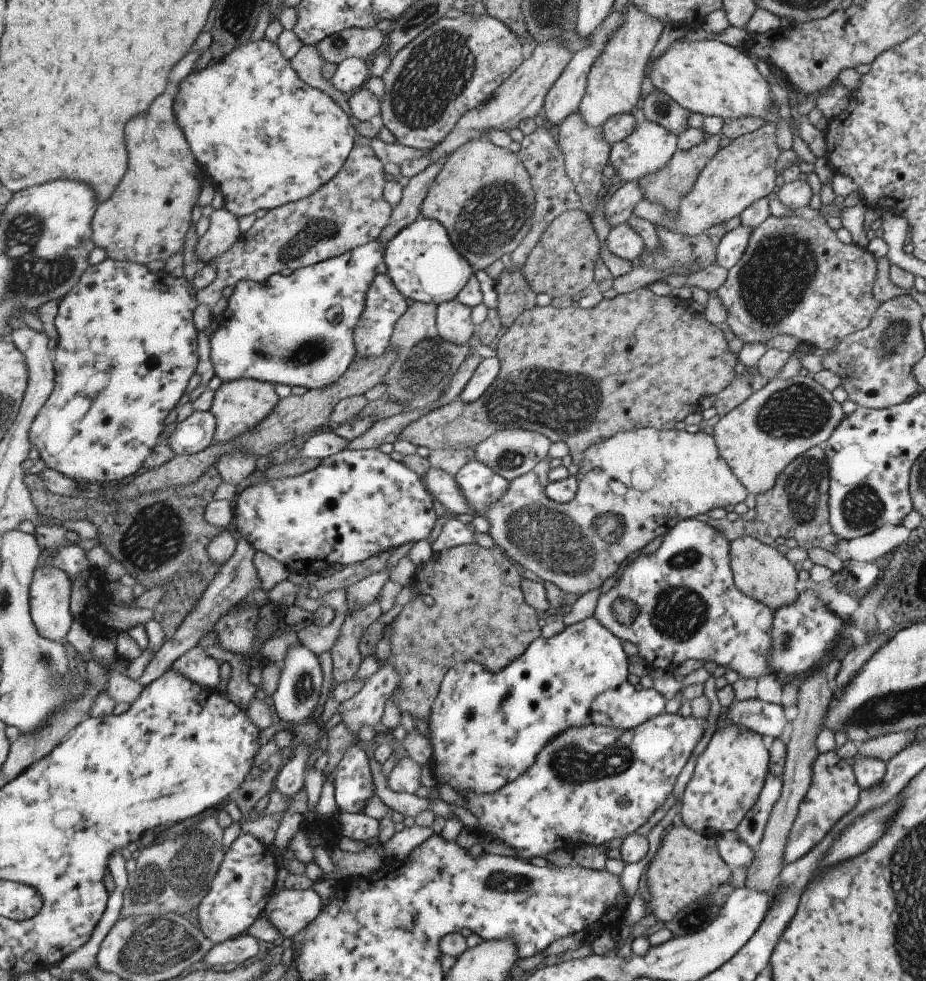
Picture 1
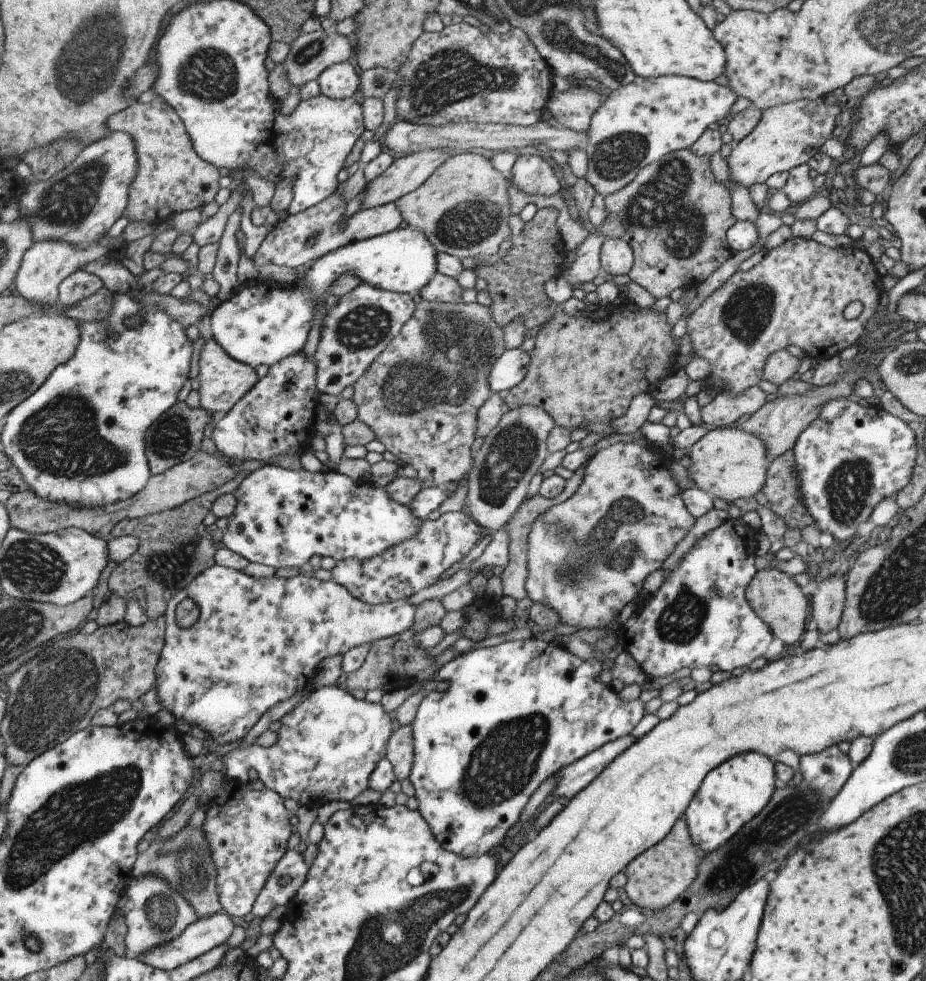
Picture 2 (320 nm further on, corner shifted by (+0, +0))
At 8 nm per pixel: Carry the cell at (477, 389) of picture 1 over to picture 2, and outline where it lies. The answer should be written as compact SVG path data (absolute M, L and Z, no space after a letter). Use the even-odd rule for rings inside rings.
M521 348L502 350L500 359L490 372L490 387L495 393L505 394L518 384L521 384L528 375L531 357Z

